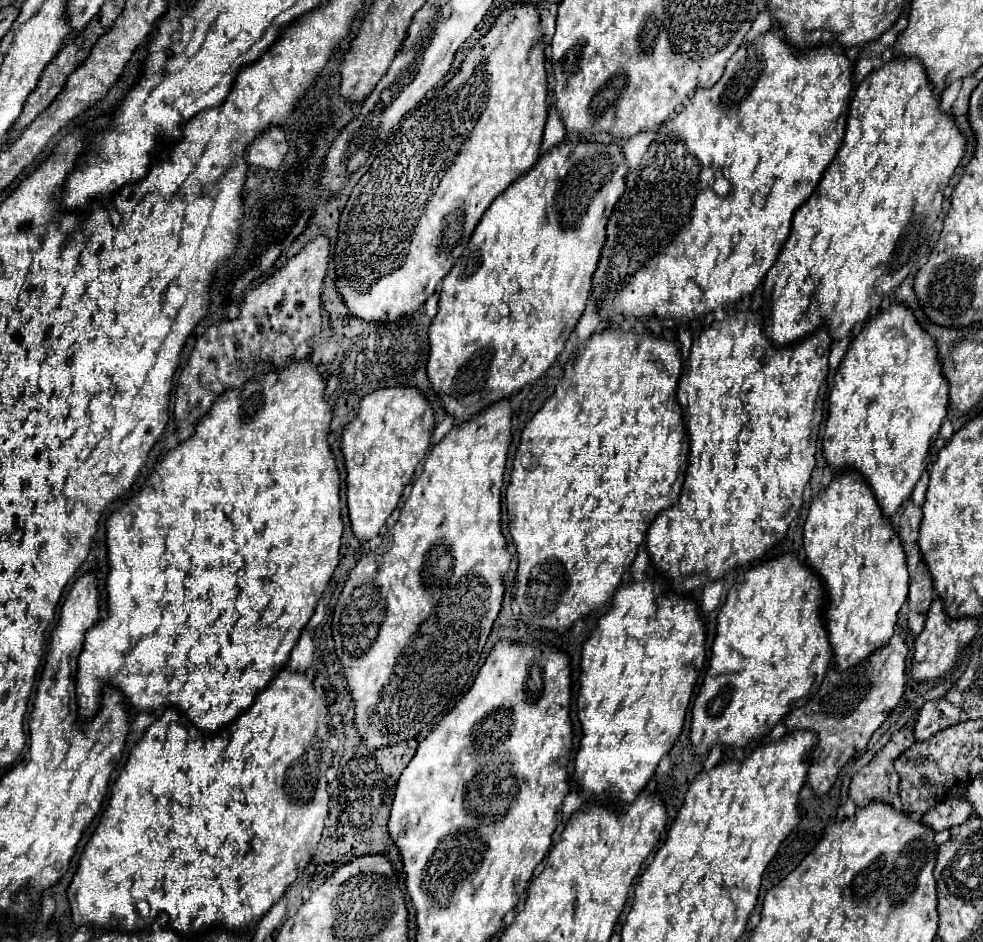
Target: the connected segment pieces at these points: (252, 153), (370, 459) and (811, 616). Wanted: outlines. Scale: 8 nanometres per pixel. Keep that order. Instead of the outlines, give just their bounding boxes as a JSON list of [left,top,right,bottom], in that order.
[[246,126,288,170],[340,388,434,542],[690,554,832,758]]

